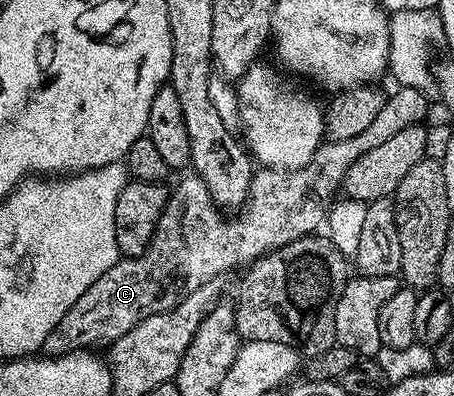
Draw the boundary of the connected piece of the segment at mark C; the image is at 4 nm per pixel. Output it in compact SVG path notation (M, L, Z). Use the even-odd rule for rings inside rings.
M402 87L396 88L395 91L395 94L392 92L388 96L385 107L381 107L377 119L373 119L373 123L369 123L369 127L365 127L361 135L353 135L353 139L340 141L324 140L305 167L290 171L260 168L252 176L251 191L241 209L243 214L233 218L232 221L226 221L222 217L224 214L220 206L215 204L215 200L209 195L200 177L188 175L181 178L176 183L175 189L173 185L170 190L163 214L159 216L159 224L156 225L145 252L140 257L123 257L113 267L109 267L109 271L105 271L105 275L101 275L101 279L97 279L97 283L93 283L93 287L89 287L89 291L85 291L85 295L81 295L81 299L77 299L77 303L69 307L69 311L65 311L61 323L57 323L47 332L42 352L52 357L60 357L66 353L91 351L99 347L95 345L110 346L112 341L121 339L125 331L133 331L137 323L149 319L149 315L157 315L161 311L169 311L177 307L181 299L185 299L190 293L197 291L197 287L209 283L213 278L227 275L230 269L235 269L238 265L250 266L259 257L266 257L268 253L283 245L293 243L302 237L312 236L318 230L315 228L324 224L336 200L335 192L337 194L340 192L349 167L353 167L353 163L357 163L361 155L373 151L373 147L381 147L381 143L387 142L392 135L397 135L397 131L410 125L418 125L424 120L423 116L427 113L425 93Z

